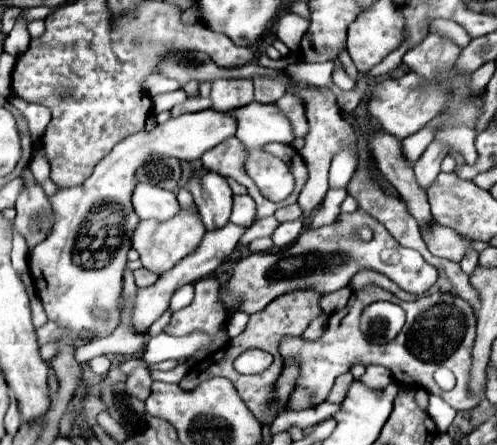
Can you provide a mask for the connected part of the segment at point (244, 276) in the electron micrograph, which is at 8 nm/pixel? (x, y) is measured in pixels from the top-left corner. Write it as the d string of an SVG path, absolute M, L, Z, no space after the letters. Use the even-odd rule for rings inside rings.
M357 210L353 214L341 212L337 222L321 228L307 228L299 240L285 248L285 252L267 252L267 254L249 254L235 264L231 280L223 286L231 294L243 294L243 312L253 314L263 310L271 300L291 290L315 290L319 294L329 294L339 288L345 288L349 280L359 270L375 270L389 276L397 286L411 294L427 292L437 280L437 268L427 264L423 256L415 250L401 248L393 236L389 236L387 228L379 224L367 212ZM361 226L371 228L373 238L369 242L359 240L357 230Z

